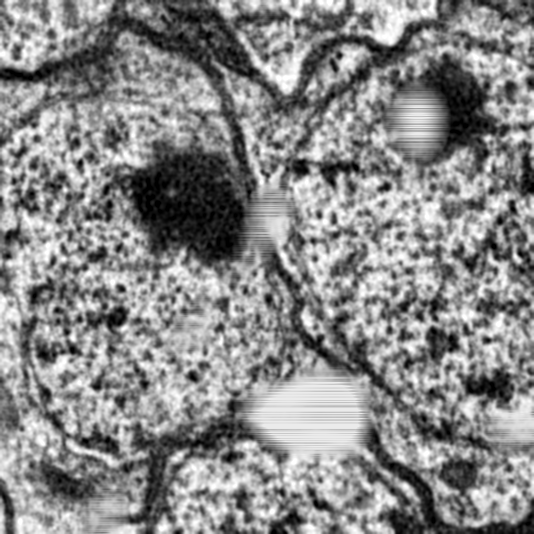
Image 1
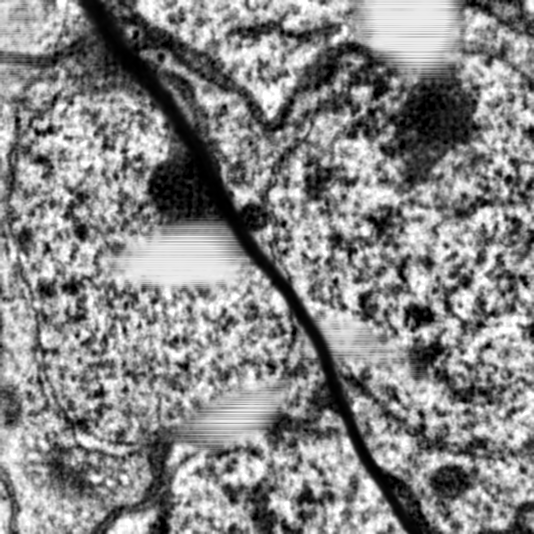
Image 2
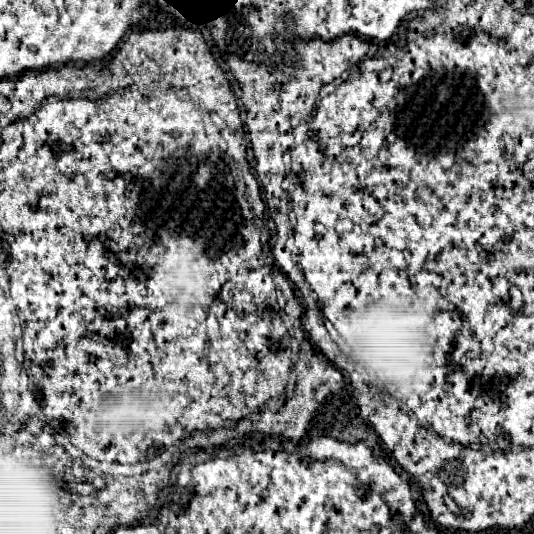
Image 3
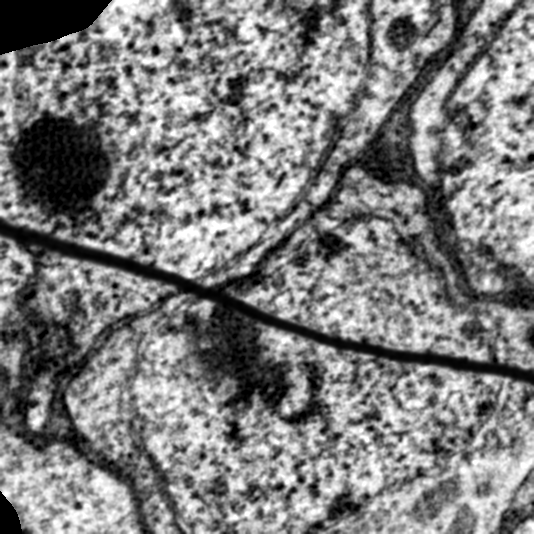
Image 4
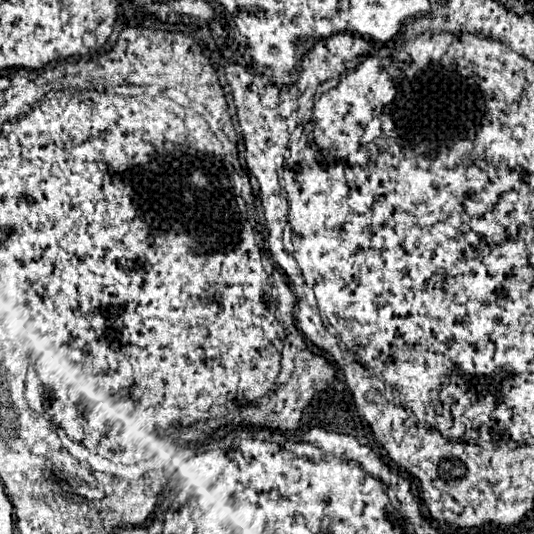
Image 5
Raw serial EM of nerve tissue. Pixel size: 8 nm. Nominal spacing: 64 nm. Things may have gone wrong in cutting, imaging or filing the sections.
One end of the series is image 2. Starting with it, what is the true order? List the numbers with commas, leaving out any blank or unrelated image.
2, 1, 5, 3, 4

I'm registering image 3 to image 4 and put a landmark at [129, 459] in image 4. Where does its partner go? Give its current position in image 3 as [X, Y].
[123, 70]

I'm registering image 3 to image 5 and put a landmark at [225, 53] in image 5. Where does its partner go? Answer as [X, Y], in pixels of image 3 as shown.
[229, 57]

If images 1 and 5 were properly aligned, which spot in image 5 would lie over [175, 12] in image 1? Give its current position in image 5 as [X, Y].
[171, 8]

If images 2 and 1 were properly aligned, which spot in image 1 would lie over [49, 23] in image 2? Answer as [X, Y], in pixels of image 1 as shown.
[25, 37]

